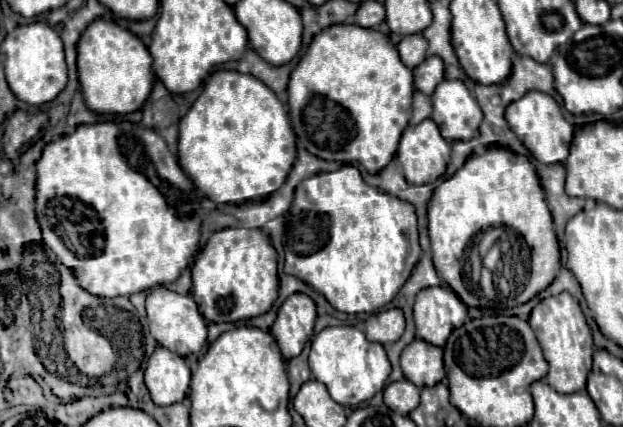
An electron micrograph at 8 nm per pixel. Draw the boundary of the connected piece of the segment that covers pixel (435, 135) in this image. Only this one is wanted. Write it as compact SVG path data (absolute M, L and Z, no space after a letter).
M428 119L420 125L408 125L404 129L396 161L400 163L408 183L434 183L446 171L450 161L450 145L436 129L436 123Z

